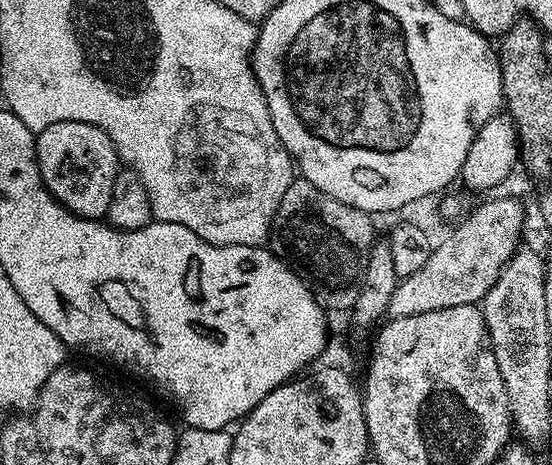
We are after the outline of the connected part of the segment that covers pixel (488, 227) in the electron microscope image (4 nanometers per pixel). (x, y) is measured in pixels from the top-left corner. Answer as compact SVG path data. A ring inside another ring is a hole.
M514 198L482 202L441 245L439 242L433 248L422 271L397 280L387 316L406 319L406 315L426 315L426 311L442 311L446 307L479 306L490 287L494 287L502 267L516 254L523 229L524 209Z

